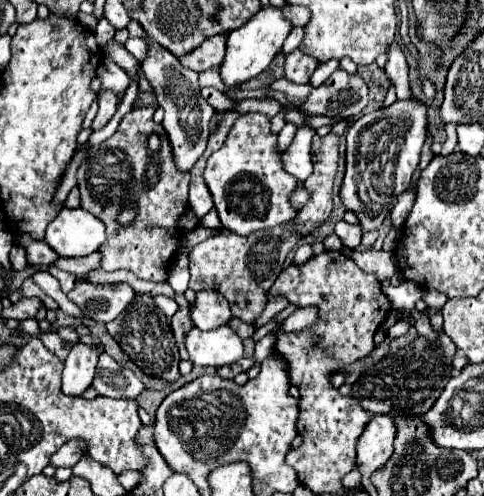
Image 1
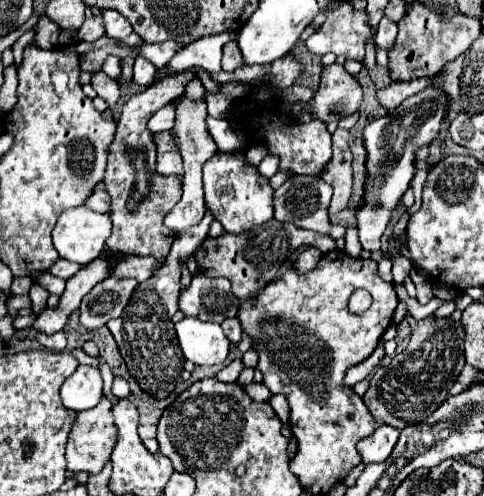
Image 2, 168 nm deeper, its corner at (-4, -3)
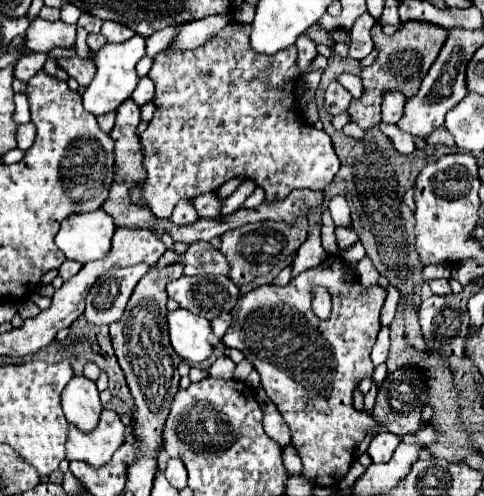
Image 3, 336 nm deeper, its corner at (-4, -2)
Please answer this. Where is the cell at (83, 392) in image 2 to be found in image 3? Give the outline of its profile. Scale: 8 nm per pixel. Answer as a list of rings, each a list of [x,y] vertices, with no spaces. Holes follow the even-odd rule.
[[[74,377],[62,391],[62,407],[68,423],[76,425],[82,433],[92,433],[102,413],[96,383],[86,377]]]

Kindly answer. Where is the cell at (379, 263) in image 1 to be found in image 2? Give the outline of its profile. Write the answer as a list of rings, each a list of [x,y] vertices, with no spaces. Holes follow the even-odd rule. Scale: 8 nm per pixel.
[[[348,228],[348,230],[346,230],[346,246],[344,246],[344,252],[346,252],[350,258],[360,257],[362,247],[356,228]]]

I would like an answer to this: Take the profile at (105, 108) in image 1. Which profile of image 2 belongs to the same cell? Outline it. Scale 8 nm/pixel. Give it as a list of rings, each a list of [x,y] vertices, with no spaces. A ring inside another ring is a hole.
[[[96,72],[92,74],[92,86],[98,92],[98,96],[102,96],[108,104],[108,108],[114,108],[120,100],[120,88],[118,82],[114,82],[110,76],[106,76],[104,72]]]

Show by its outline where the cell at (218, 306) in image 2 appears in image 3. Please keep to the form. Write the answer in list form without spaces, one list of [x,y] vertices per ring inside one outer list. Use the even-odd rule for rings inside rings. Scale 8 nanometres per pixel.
[[[182,275],[166,285],[168,297],[204,319],[216,319],[238,301],[238,285],[222,275]]]

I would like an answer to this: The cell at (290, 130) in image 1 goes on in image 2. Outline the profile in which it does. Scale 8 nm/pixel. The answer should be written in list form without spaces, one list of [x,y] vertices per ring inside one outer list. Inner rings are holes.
[[[267,155],[258,165],[258,172],[262,176],[270,179],[276,172],[278,172],[280,160],[277,156]]]

